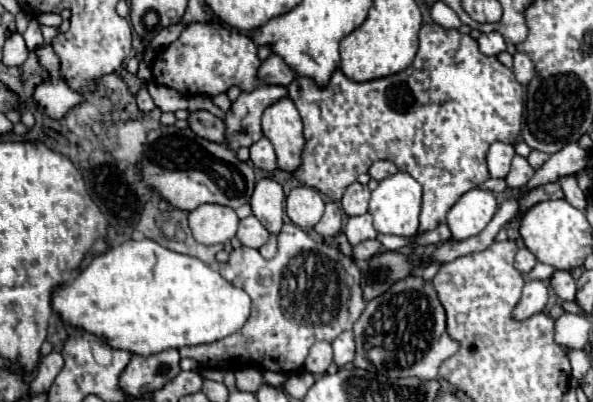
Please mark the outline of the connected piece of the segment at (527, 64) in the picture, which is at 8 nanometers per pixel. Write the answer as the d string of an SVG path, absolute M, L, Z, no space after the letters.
M515 53L513 59L515 59L515 65L513 65L515 77L519 79L519 83L527 85L531 81L531 77L535 75L535 67L533 67L531 59L527 55L523 55L523 53Z

